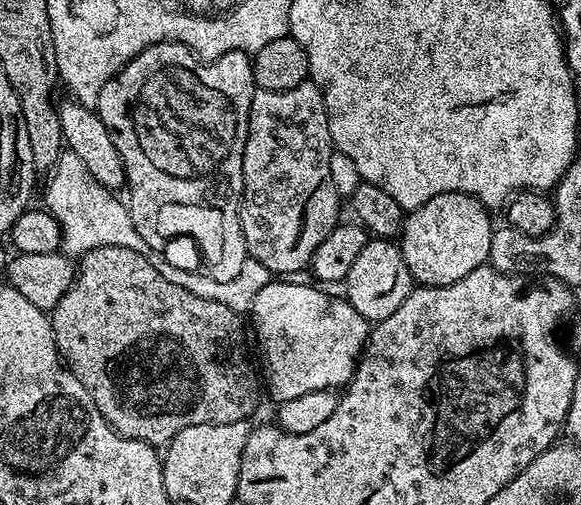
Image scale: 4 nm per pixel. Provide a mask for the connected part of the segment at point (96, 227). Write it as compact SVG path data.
M63 149L54 169L49 171L46 182L45 209L60 224L62 233L61 253L67 256L81 256L92 252L96 248L132 248L145 251L144 240L140 240L140 232L136 232L136 224L132 224L129 205L122 202L111 190L104 188L84 168L80 156L76 152Z

